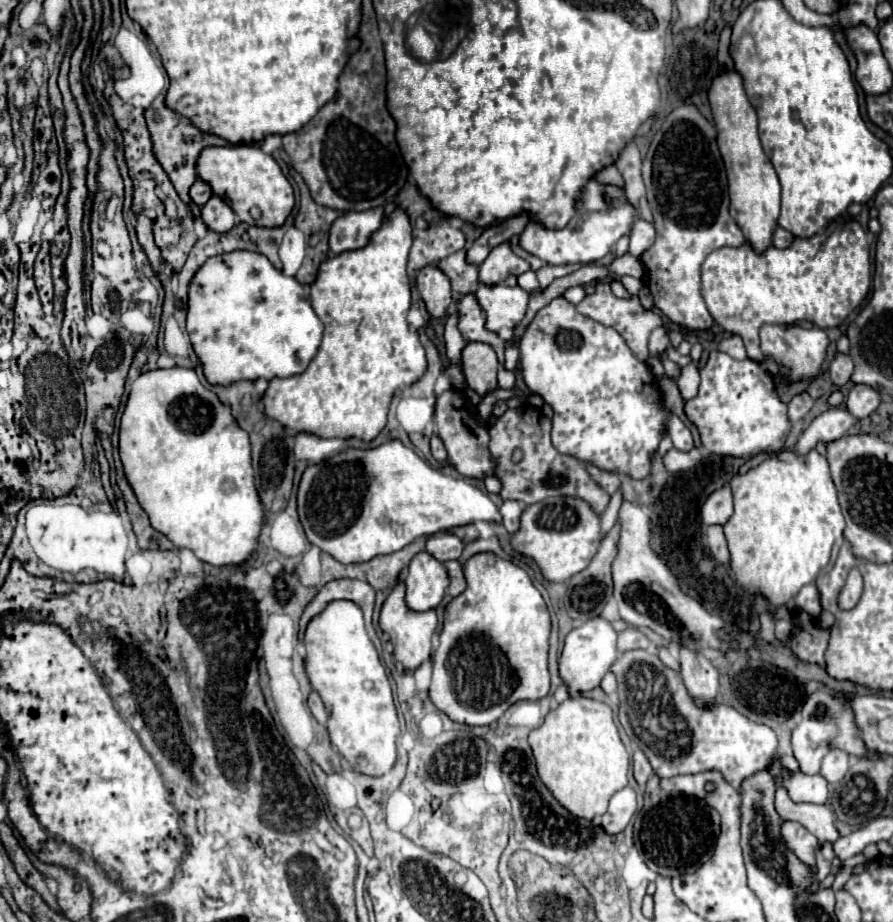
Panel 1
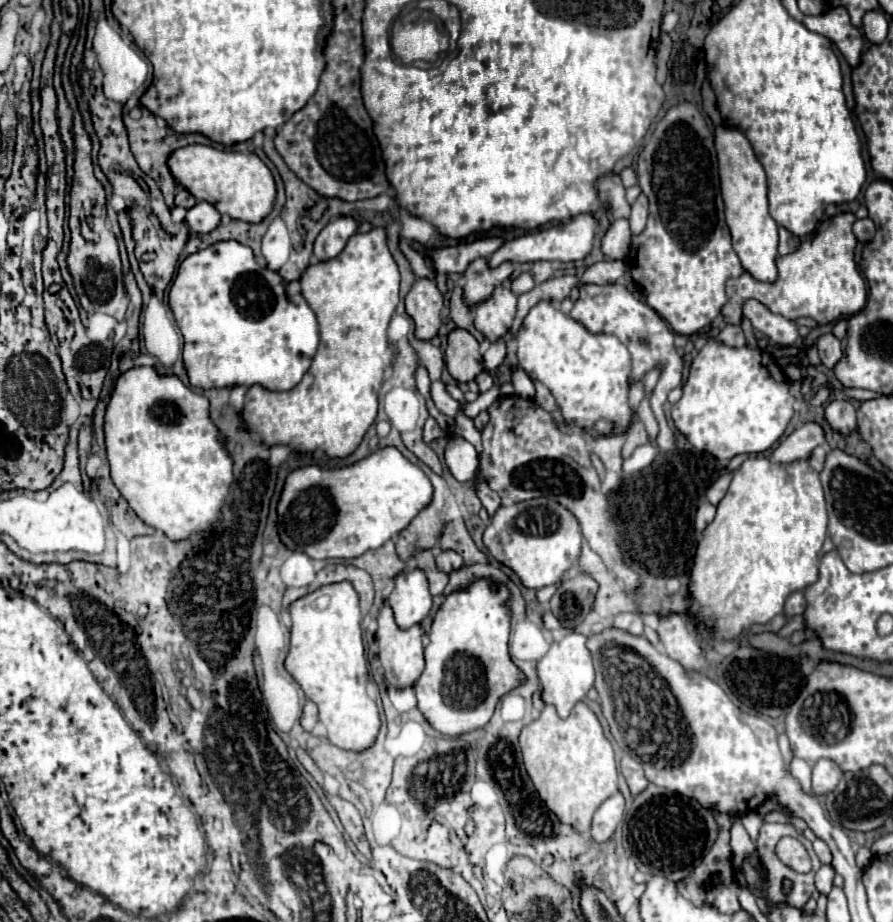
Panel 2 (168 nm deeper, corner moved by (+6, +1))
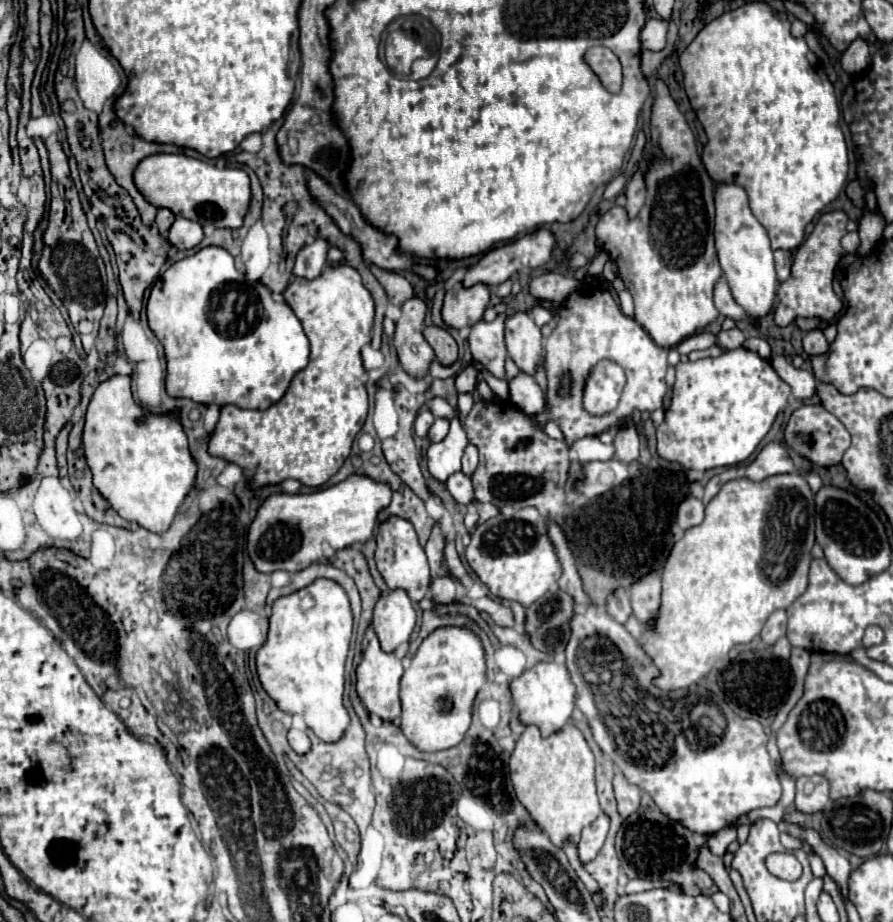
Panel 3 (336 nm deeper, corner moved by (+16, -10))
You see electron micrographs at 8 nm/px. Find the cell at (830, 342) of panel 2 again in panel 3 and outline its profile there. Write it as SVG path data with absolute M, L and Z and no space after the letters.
M810 331L804 335L804 351L814 357L814 355L826 355L828 353L828 343L822 335L822 331Z

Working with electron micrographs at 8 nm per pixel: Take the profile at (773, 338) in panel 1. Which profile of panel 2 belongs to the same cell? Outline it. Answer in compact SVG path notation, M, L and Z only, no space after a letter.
M746 300L746 304L742 306L744 316L750 318L752 326L770 338L770 342L774 344L782 344L782 346L792 346L798 338L798 328L794 322L786 320L784 316L778 316L774 312L770 312L762 302L758 300Z

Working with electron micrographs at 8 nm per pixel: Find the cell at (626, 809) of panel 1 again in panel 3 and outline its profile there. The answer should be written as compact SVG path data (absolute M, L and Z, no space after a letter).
M602 813L594 823L590 823L582 831L582 839L580 839L580 845L578 845L578 853L580 853L582 863L592 861L600 853L600 849L606 841L608 827L610 827L610 819L608 819L608 815Z

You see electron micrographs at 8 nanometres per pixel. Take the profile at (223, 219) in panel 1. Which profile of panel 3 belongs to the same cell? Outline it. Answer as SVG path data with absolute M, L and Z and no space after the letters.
M176 217L174 225L170 227L170 233L168 233L168 241L178 249L192 249L202 239L204 239L202 225L196 221L184 219L184 217Z

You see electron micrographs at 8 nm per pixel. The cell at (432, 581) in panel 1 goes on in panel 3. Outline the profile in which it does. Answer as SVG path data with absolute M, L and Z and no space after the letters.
M394 589L382 595L374 607L374 631L384 651L396 651L398 645L410 639L416 627L416 611L404 589Z

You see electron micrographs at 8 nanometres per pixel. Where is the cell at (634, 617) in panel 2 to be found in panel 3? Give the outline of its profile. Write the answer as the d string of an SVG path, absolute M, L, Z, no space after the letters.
M618 589L608 597L608 613L614 621L618 621L620 625L626 625L626 621L632 615L632 607L630 607L630 599L626 591Z

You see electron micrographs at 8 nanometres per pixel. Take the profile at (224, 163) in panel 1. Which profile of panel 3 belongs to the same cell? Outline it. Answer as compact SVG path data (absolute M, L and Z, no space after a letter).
M150 155L140 167L136 167L136 185L150 203L156 203L158 209L166 207L178 217L214 227L242 227L252 201L250 177L244 169L218 169L216 165L188 155Z

